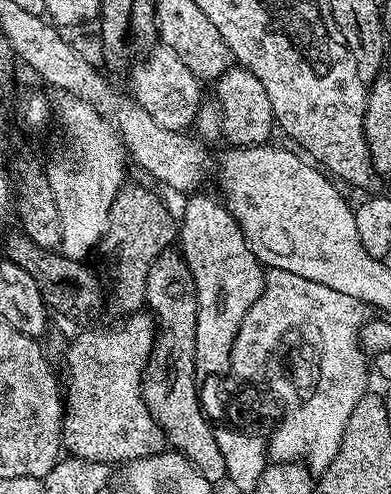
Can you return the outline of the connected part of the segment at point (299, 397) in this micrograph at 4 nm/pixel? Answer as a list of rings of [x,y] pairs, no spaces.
[[[266,270],[261,295],[253,307],[249,307],[237,331],[229,369],[239,377],[264,377],[268,391],[283,404],[279,426],[269,433],[269,457],[272,462],[304,463],[312,471],[322,471],[333,463],[345,435],[345,423],[349,423],[349,415],[353,415],[353,407],[357,407],[357,403],[369,392],[369,357],[359,345],[359,329],[368,319],[368,306],[353,299],[353,295],[341,295],[341,291],[325,287],[325,283],[313,283],[289,271]]]

